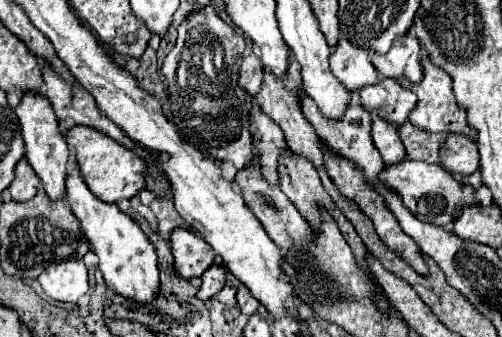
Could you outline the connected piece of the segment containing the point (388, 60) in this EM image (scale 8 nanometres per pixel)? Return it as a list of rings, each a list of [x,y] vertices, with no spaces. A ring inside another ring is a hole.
[[[410,34],[398,36],[396,44],[392,44],[386,54],[372,54],[372,64],[384,78],[408,78],[410,82],[422,80],[420,44]]]

